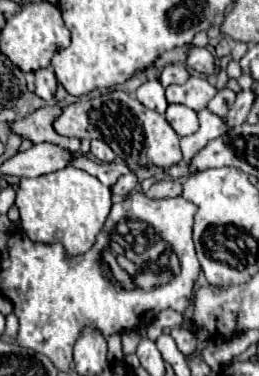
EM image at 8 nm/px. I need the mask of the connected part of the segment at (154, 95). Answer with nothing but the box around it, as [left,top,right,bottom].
[136,79,168,115]

